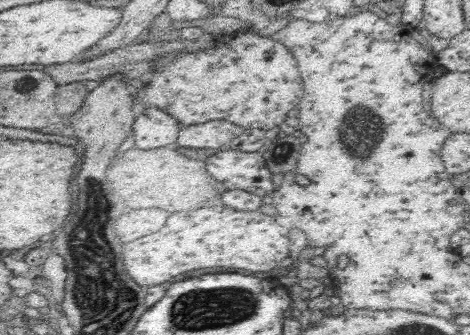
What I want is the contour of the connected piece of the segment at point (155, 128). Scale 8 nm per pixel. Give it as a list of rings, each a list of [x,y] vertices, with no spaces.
[[[149,108],[138,111],[131,131],[135,140],[133,147],[141,150],[163,147],[176,141],[180,129],[177,119],[173,120],[171,115],[161,110]]]

